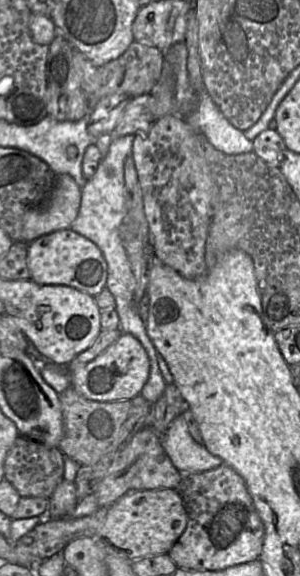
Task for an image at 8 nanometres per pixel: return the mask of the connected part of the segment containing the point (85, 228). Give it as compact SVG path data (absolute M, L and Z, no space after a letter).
M134 135L114 136L108 153L100 159L95 174L81 188L79 212L71 225L71 229L91 240L100 249L107 263L105 287L115 299L115 310L120 321L119 329L122 333L129 333L137 338L148 354L150 374L140 394L154 404L165 390L167 383L161 374L157 361L158 355L161 354L158 353L148 336L145 323L140 318L138 310L133 308L133 291L136 288L136 279L120 238L120 225L125 214L124 162L132 153L133 141Z

